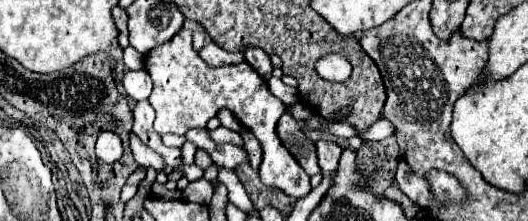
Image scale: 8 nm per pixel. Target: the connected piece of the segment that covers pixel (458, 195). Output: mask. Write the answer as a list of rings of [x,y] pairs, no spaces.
[[[432,170],[430,172],[430,188],[438,200],[452,200],[452,202],[462,202],[466,200],[466,190],[458,180],[446,172]]]

